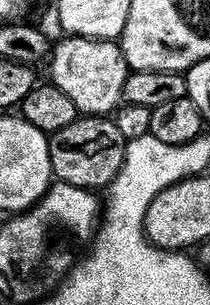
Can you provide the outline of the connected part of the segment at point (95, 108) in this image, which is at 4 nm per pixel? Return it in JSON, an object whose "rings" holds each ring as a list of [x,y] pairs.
{"rings":[[[68,35],[50,51],[52,63],[52,86],[62,89],[70,101],[74,101],[80,115],[111,116],[121,106],[124,97],[124,82],[130,68],[124,59],[119,42],[110,39],[87,39],[81,35]]]}

